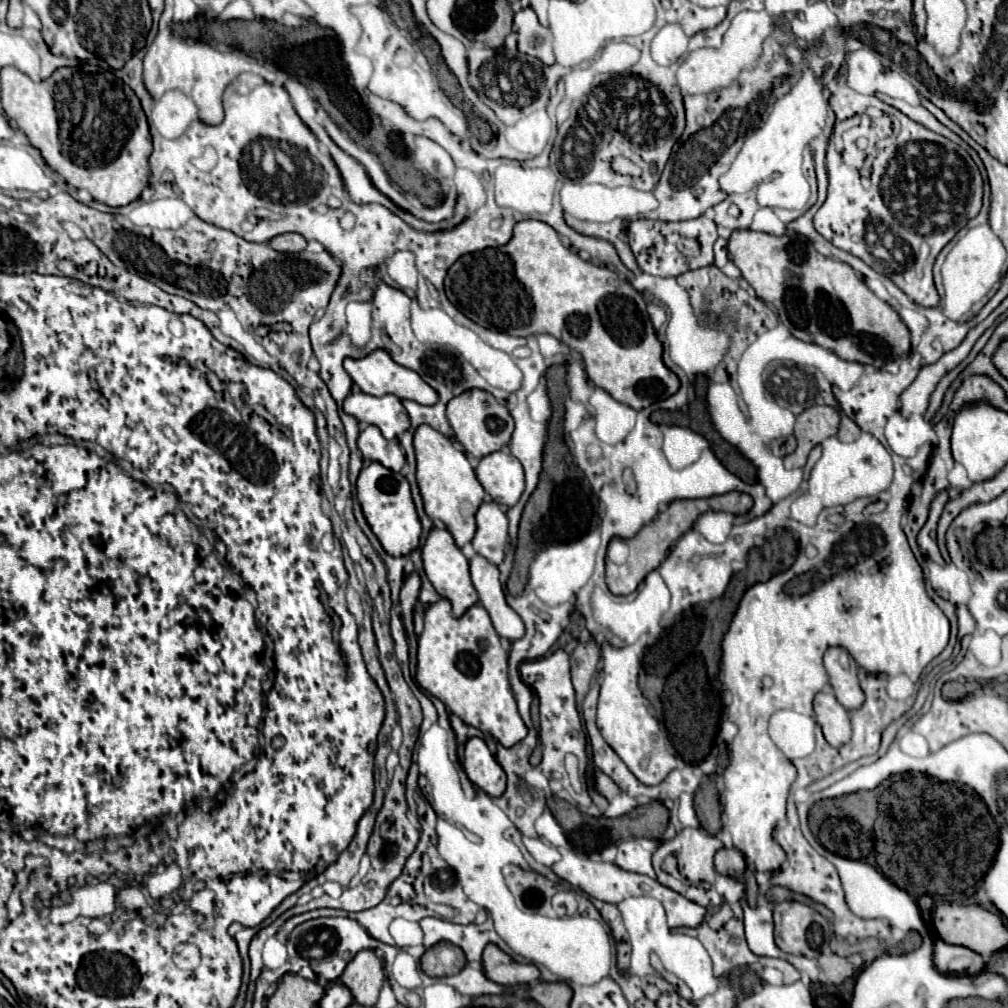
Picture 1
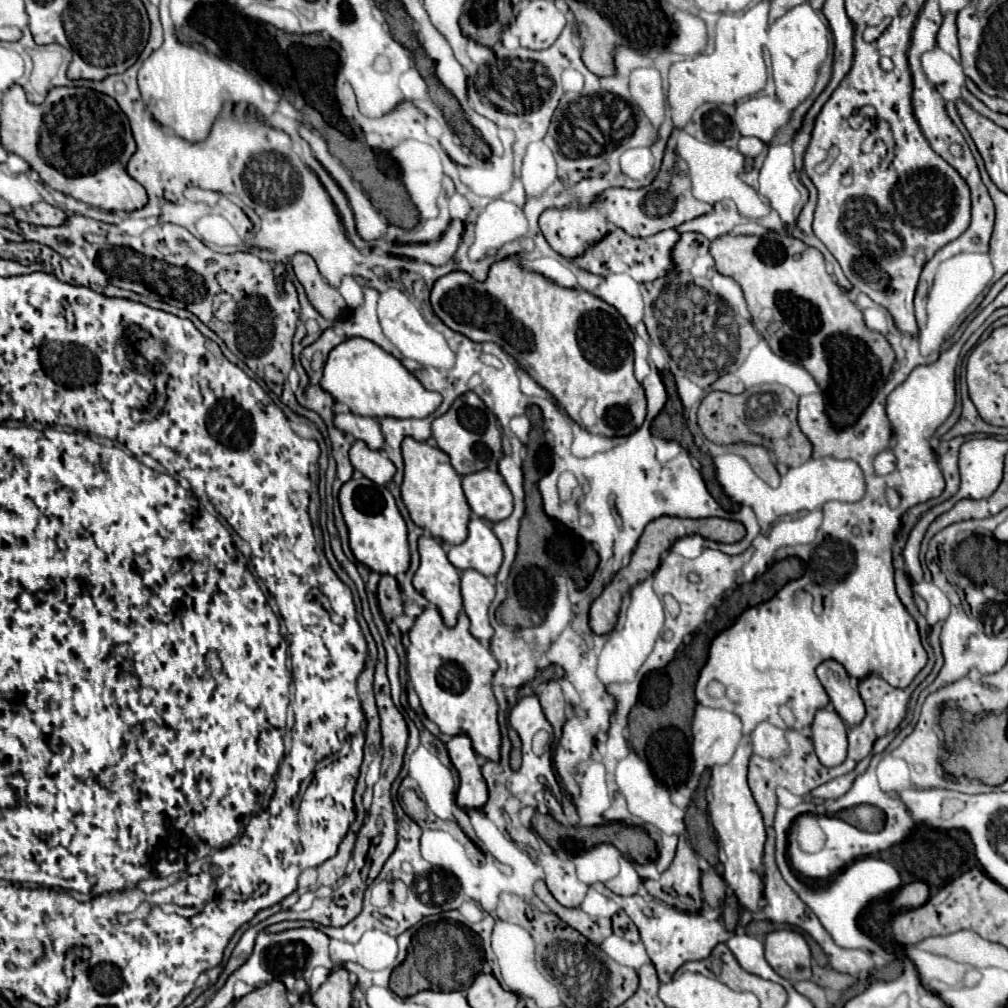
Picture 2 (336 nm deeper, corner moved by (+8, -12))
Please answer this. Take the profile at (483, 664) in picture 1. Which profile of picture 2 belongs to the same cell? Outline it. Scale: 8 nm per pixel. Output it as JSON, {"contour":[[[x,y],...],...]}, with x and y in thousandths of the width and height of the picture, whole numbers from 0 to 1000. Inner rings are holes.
{"contour":[[[421,603],[405,627],[407,639],[403,643],[405,670],[417,692],[423,710],[437,722],[438,728],[462,728],[474,750],[494,756],[496,754],[496,720],[492,714],[494,696],[488,688],[488,671],[494,657],[484,643],[480,643],[466,629],[466,615],[460,607],[454,619],[444,623],[433,603]]]}

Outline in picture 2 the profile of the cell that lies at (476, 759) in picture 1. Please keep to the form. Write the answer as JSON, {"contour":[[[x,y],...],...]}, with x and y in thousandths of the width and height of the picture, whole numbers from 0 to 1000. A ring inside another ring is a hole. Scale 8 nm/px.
{"contour":[[[462,728],[448,730],[442,736],[444,750],[454,766],[456,778],[454,778],[454,788],[452,796],[458,802],[478,802],[484,794],[484,782],[478,772],[476,760],[472,756],[472,746],[468,744],[468,736]]]}

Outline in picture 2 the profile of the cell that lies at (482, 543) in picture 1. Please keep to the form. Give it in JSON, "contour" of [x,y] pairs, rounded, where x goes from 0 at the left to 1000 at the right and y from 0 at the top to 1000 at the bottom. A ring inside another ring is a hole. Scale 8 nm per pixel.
{"contour":[[[468,512],[464,520],[464,534],[448,542],[444,556],[454,565],[474,565],[480,571],[490,571],[498,560],[498,542],[480,514]]]}

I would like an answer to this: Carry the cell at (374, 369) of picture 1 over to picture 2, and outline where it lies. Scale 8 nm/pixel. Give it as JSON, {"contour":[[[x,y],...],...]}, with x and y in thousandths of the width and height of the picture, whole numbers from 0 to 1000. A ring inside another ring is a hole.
{"contour":[[[351,333],[329,345],[325,351],[317,383],[337,401],[345,403],[353,413],[367,415],[423,415],[437,401],[435,389],[423,387],[395,355],[379,347],[375,341]]]}

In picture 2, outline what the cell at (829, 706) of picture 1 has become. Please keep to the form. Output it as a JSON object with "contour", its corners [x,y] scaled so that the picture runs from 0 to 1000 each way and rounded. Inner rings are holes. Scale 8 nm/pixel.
{"contour":[[[825,702],[810,706],[806,716],[806,736],[810,750],[817,760],[831,760],[839,754],[839,718]]]}

